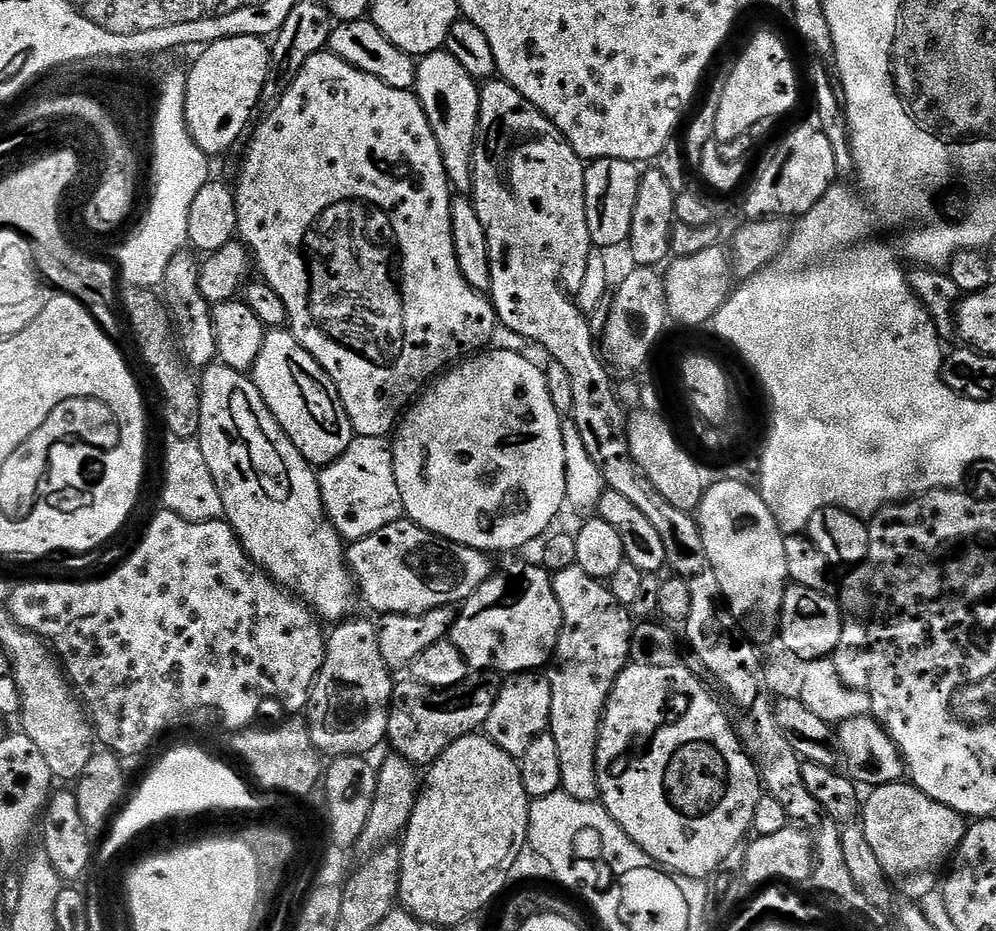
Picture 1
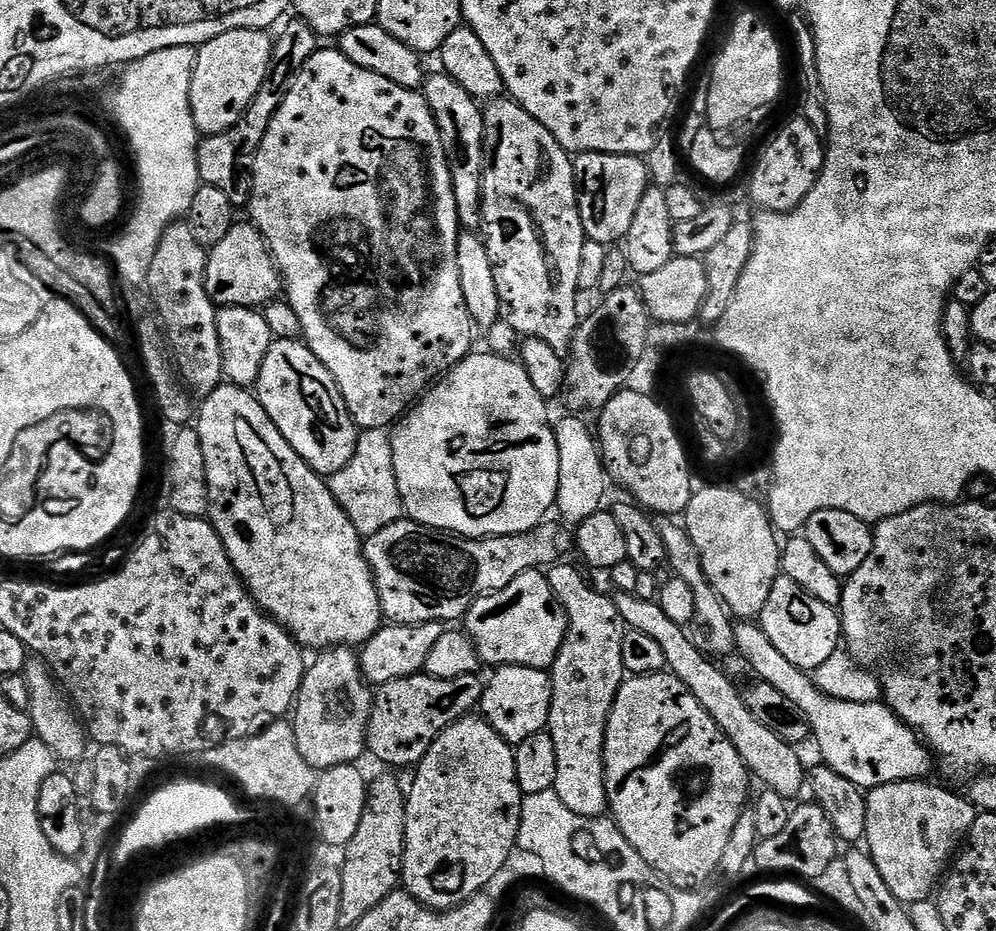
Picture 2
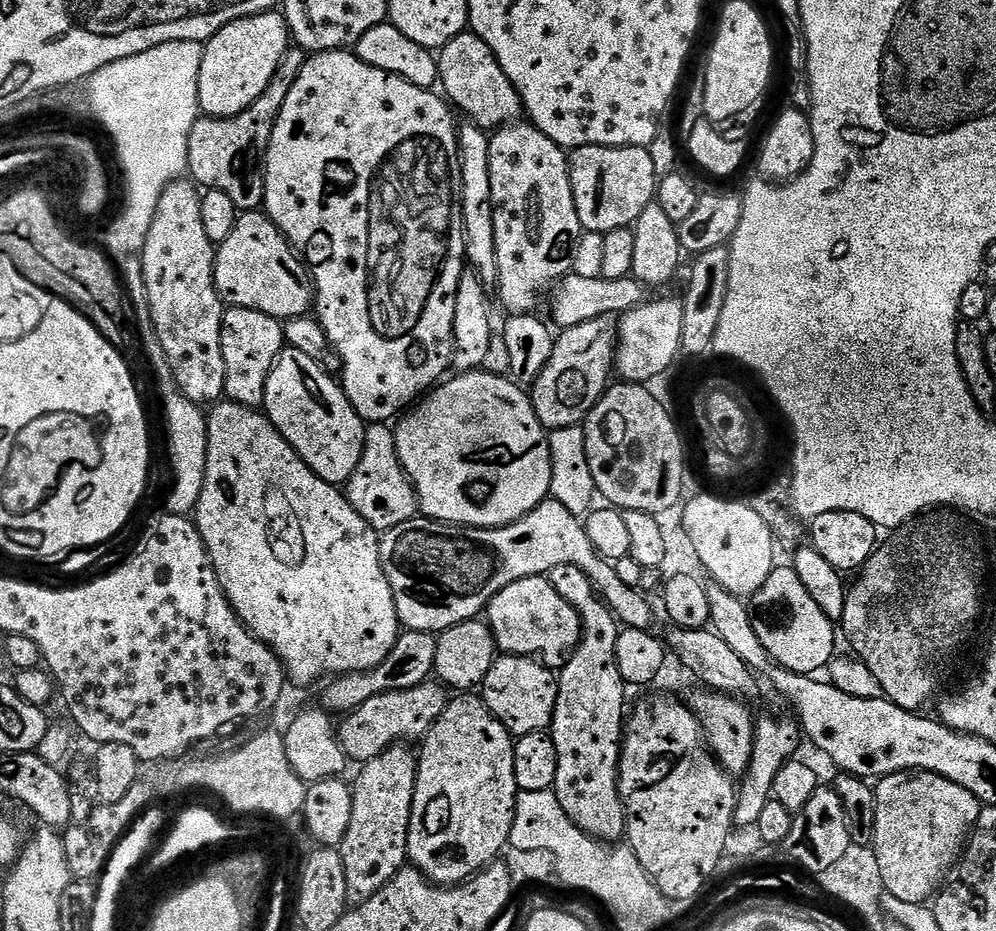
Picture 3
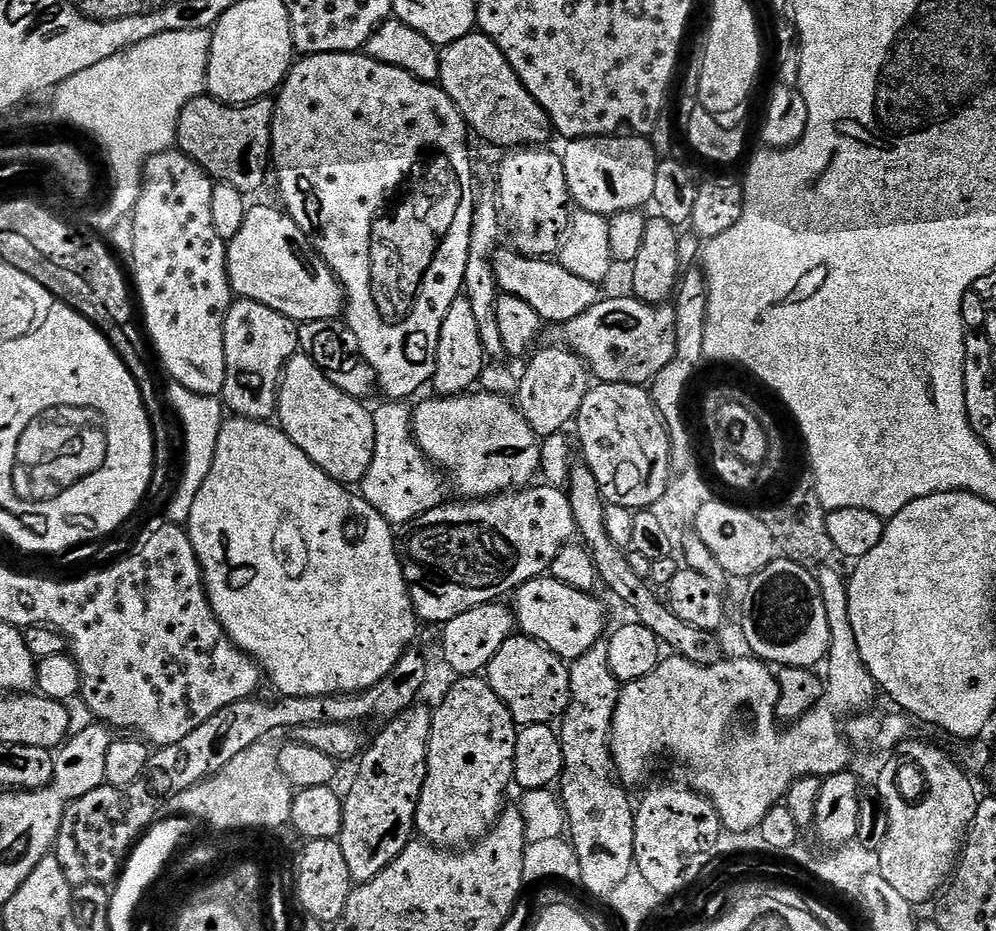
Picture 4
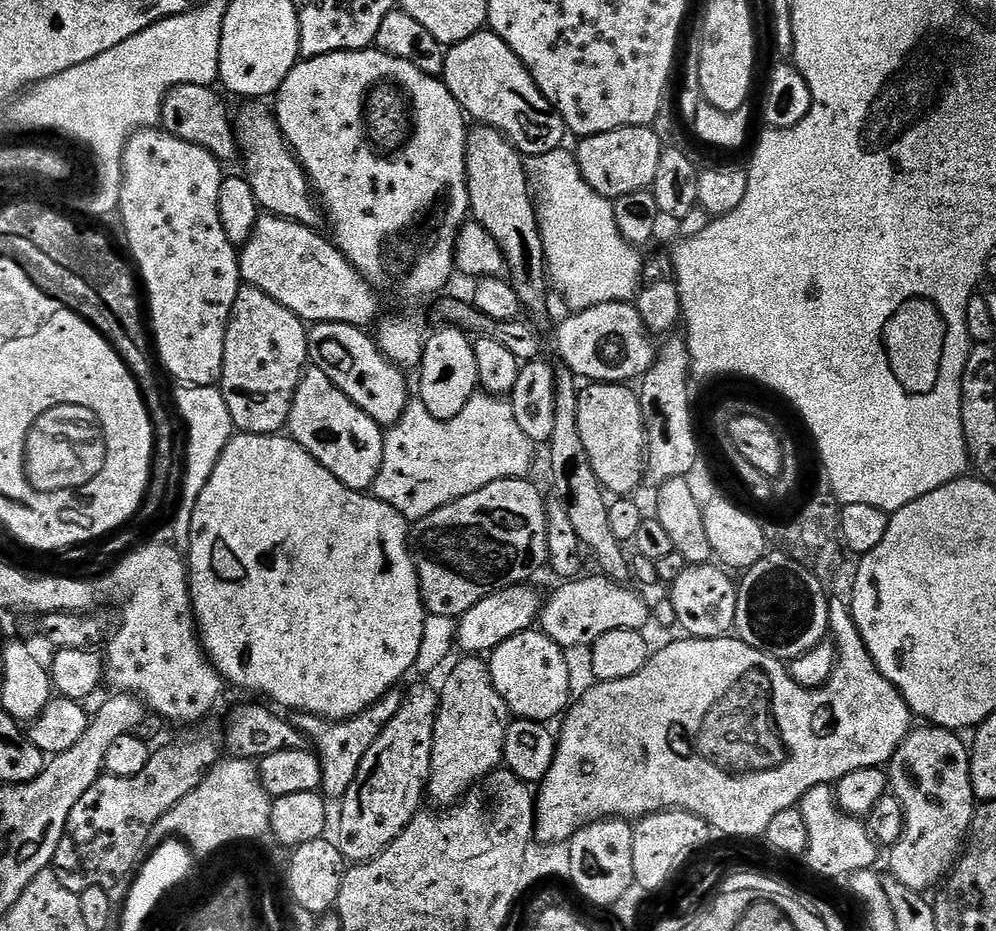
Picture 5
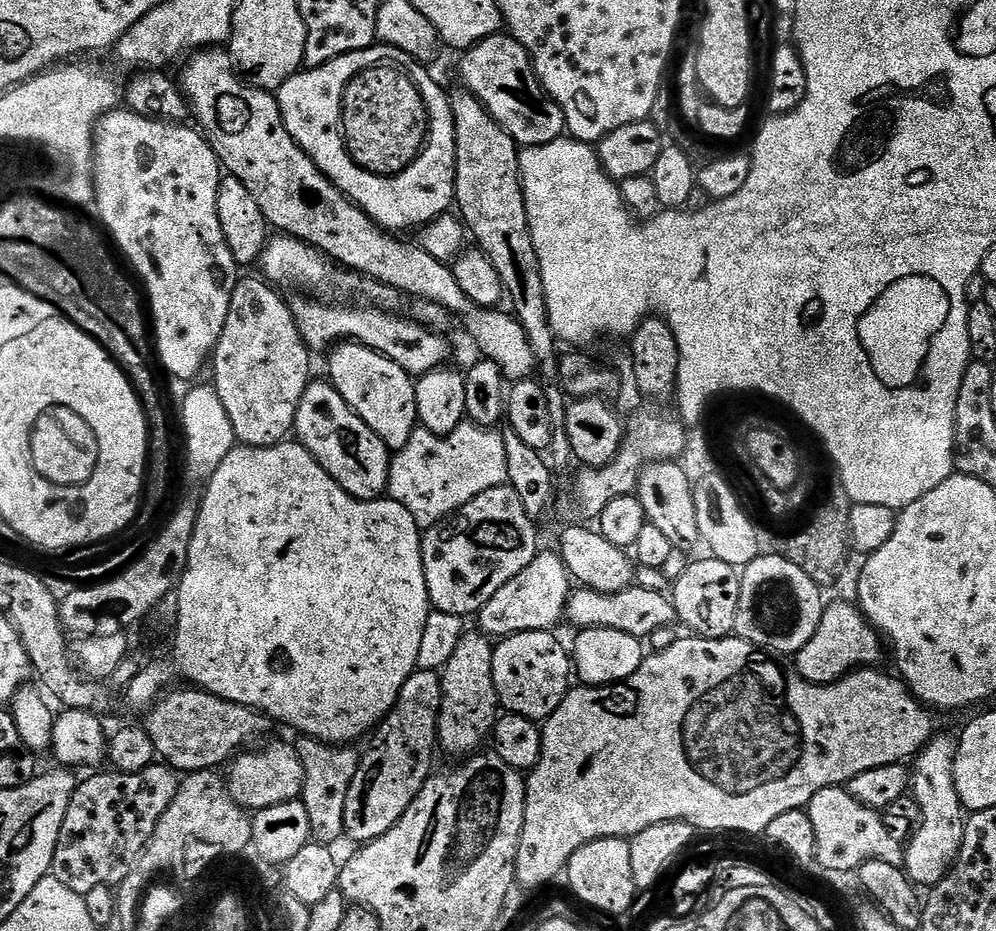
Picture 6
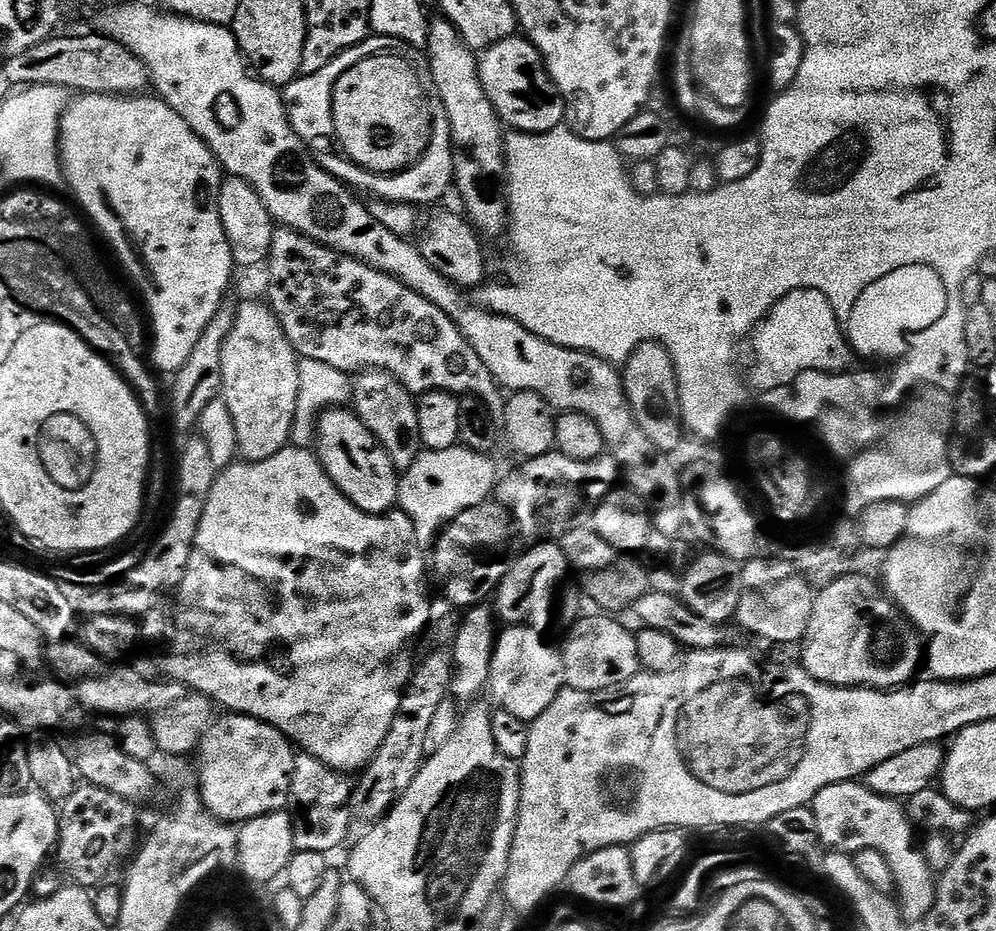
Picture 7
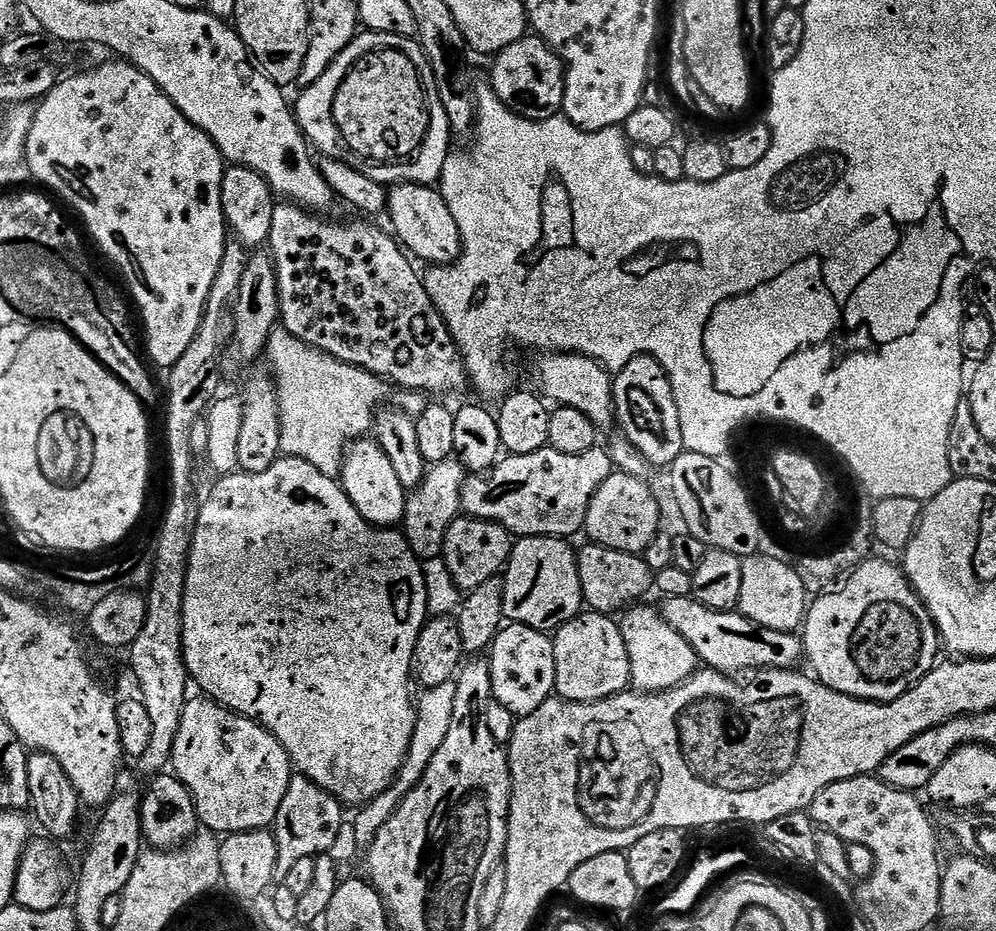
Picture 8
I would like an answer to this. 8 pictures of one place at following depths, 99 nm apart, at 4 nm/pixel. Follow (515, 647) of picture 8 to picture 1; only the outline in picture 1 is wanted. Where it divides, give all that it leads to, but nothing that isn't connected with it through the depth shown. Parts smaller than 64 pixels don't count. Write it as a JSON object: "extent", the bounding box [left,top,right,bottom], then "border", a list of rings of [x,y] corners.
{"extent":[482,672,552,758],"border":[[[518,672],[509,675],[501,683],[500,693],[494,702],[494,710],[490,710],[490,718],[486,718],[482,729],[494,746],[498,746],[511,756],[519,758],[526,754],[530,742],[538,738],[550,728],[550,706],[552,691],[547,675],[535,672]]]}

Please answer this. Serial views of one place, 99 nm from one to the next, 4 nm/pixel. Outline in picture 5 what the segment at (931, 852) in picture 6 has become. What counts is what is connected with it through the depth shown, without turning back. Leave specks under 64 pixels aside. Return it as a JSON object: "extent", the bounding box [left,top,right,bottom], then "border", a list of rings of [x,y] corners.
{"extent":[886,727,978,893],"border":[[[913,727],[886,765],[891,795],[898,798],[904,811],[902,838],[898,838],[889,851],[892,852],[888,856],[888,864],[892,867],[889,868],[890,874],[902,882],[902,886],[910,886],[910,890],[915,892],[927,893],[928,888],[935,889],[951,873],[962,855],[968,833],[972,831],[972,819],[978,807],[978,799],[971,784],[972,757],[969,745],[964,745],[956,736],[959,735],[951,728]]]}

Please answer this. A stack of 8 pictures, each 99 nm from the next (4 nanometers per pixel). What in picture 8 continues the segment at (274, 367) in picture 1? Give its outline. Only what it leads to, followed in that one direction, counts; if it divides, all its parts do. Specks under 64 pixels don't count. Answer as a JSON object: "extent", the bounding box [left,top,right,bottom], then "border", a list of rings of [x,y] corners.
{"extent":[338,438,408,528],"border":[[[361,438],[348,445],[338,479],[350,502],[354,502],[358,514],[362,514],[368,524],[374,524],[377,528],[396,528],[403,525],[404,511],[408,505],[406,489],[402,482],[398,482],[394,465],[390,463],[390,458],[386,458],[375,439]]]}

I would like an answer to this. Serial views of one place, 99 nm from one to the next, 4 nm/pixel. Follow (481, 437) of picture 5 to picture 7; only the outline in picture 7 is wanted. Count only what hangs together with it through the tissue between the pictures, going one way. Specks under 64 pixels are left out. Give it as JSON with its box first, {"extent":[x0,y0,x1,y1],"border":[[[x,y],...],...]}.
{"extent":[396,443,498,549],"border":[[[458,443],[450,450],[422,450],[411,466],[403,469],[396,502],[399,511],[414,522],[421,548],[431,549],[451,520],[485,503],[495,493],[498,475],[490,456]]]}

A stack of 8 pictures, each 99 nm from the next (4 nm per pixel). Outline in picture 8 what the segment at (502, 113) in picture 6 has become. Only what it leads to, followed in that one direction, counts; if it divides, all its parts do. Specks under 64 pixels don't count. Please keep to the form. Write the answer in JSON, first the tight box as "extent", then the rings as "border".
{"extent":[490,34,564,120],"border":[[[535,34],[523,36],[518,42],[514,42],[514,46],[506,46],[506,50],[496,53],[491,64],[490,87],[514,114],[527,120],[549,120],[552,116],[561,115],[564,106],[564,64],[560,55],[543,38]]]}

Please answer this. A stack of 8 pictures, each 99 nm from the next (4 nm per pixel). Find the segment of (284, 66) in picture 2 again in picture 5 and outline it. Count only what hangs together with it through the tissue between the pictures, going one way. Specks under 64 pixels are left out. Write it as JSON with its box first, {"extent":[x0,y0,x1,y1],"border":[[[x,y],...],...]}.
{"extent":[160,84,238,161],"border":[[[183,84],[170,89],[160,106],[160,124],[163,131],[178,140],[204,148],[217,161],[237,159],[238,145],[234,120],[228,108],[212,93],[211,87],[202,84]]]}

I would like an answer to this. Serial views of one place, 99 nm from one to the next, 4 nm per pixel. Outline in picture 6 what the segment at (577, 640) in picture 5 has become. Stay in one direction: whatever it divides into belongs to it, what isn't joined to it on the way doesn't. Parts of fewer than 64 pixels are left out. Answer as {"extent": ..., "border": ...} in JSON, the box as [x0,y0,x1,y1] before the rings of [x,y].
{"extent":[567,586,677,638],"border":[[[635,586],[628,587],[620,593],[598,593],[586,587],[573,591],[568,597],[567,623],[573,624],[573,629],[613,628],[622,630],[631,636],[650,638],[654,630],[673,627],[677,623],[676,607],[663,592],[642,590]]]}

